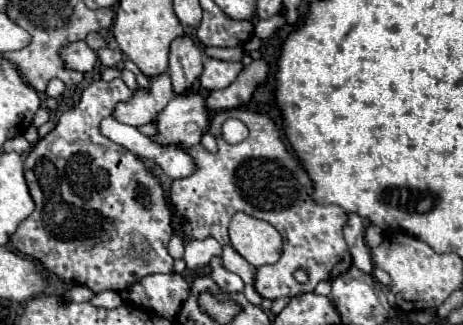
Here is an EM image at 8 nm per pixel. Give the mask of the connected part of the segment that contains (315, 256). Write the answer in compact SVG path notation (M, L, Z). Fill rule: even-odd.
M231 109L221 111L211 119L209 133L217 139L219 151L209 153L203 145L189 147L187 151L193 153L193 159L197 161L197 173L193 173L193 177L173 181L169 191L171 205L183 219L185 237L215 237L221 245L227 245L229 221L237 211L271 223L283 235L283 255L275 265L259 267L254 280L255 289L261 297L271 301L309 293L319 281L333 281L343 275L351 267L351 255L343 239L347 213L339 205L319 205L313 201L313 181L301 161L289 153L275 121L249 109ZM229 117L237 117L249 129L249 137L237 145L229 145L221 137L221 125ZM297 269L303 269L309 275L307 283L301 285L295 281L293 273Z

